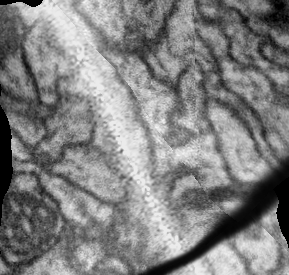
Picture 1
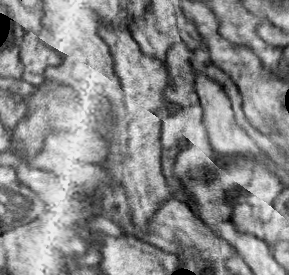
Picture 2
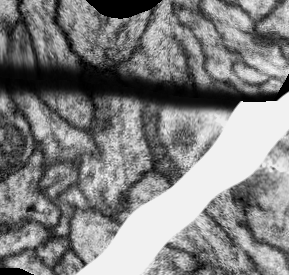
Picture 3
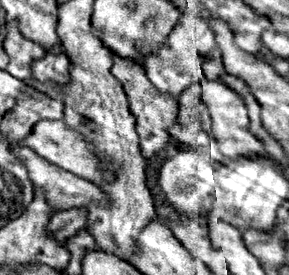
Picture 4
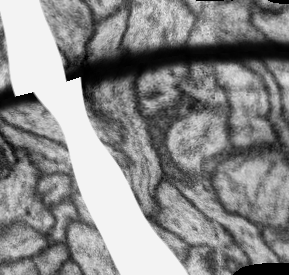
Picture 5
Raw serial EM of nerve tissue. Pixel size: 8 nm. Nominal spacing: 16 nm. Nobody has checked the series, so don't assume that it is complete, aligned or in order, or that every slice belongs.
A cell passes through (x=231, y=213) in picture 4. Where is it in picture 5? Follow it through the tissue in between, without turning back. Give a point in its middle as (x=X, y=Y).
(x=257, y=189)

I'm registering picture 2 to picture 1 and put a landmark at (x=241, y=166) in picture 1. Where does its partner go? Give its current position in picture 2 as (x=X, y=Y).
(x=221, y=136)

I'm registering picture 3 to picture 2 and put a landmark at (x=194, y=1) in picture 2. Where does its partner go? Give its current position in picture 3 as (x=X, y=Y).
(x=185, y=27)

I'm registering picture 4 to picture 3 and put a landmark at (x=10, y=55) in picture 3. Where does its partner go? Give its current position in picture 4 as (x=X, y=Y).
(x=44, y=56)

